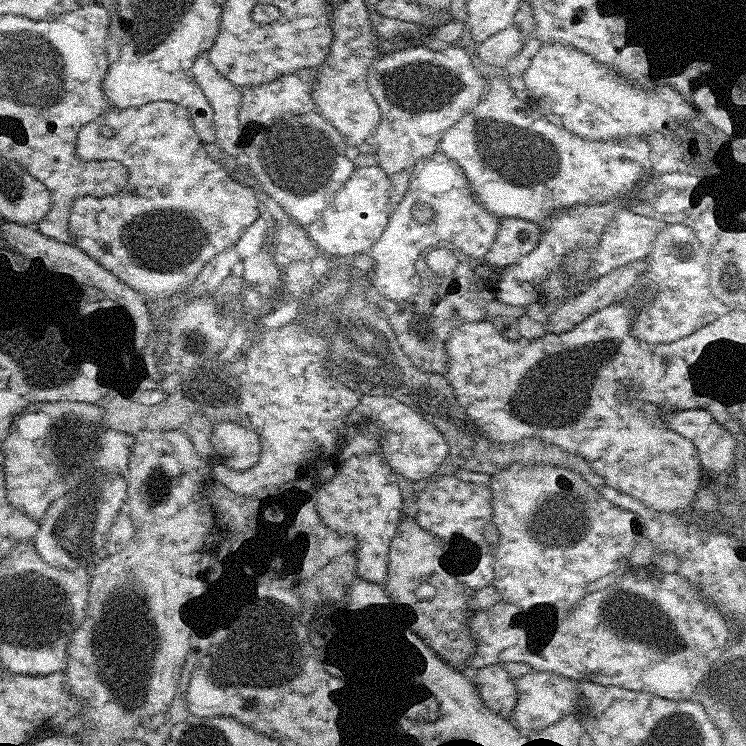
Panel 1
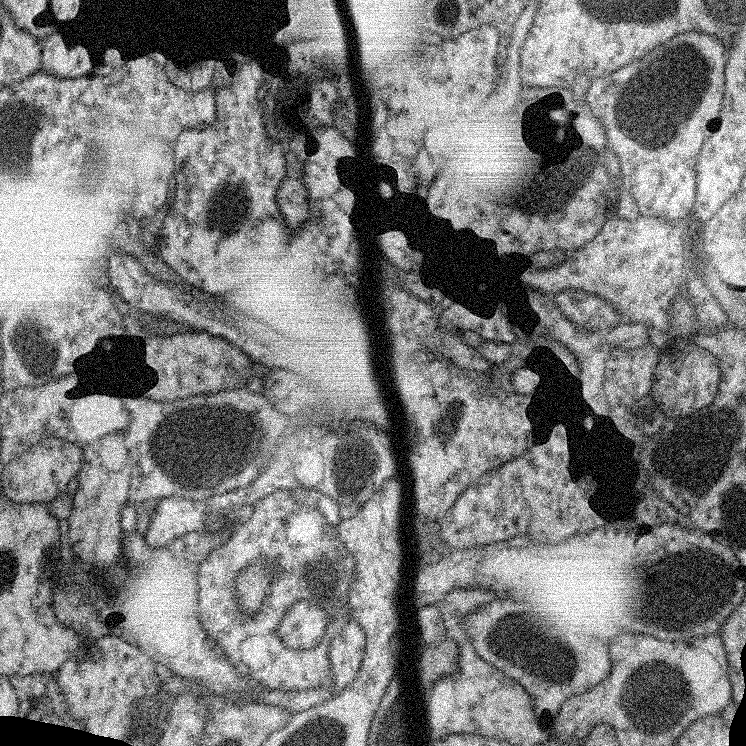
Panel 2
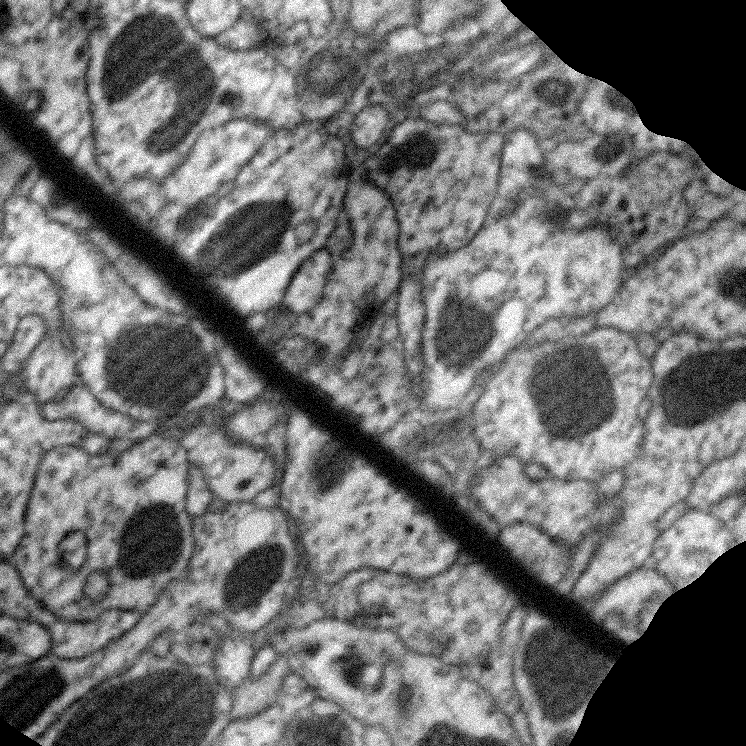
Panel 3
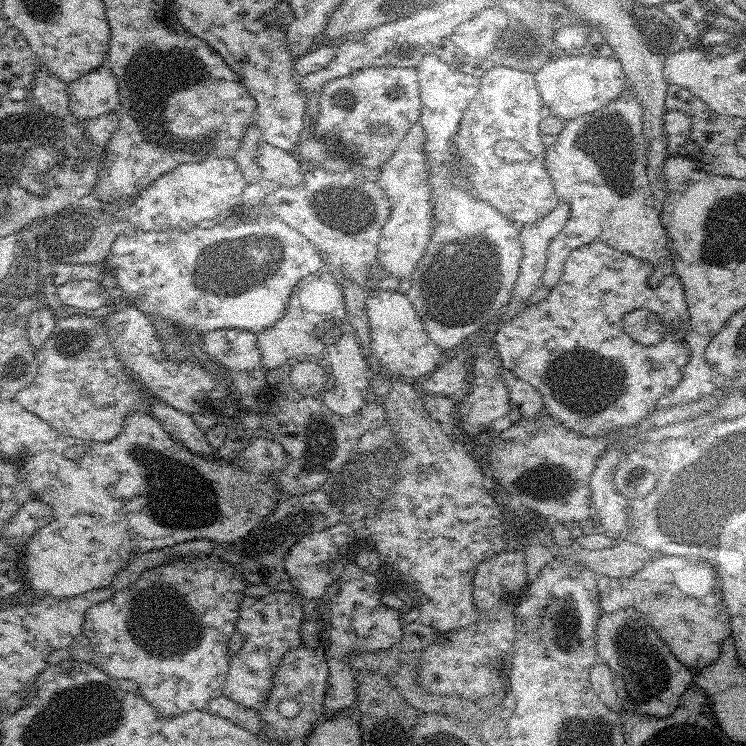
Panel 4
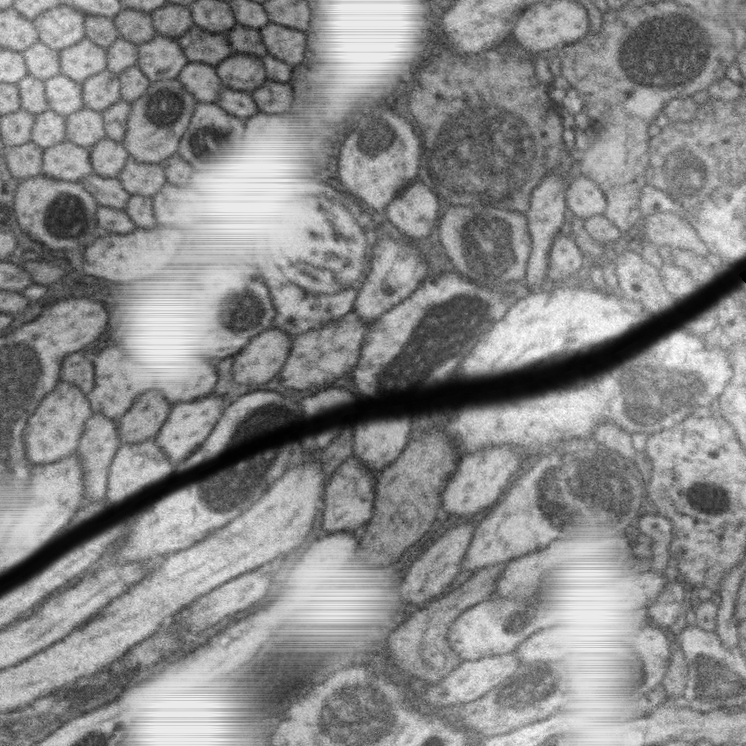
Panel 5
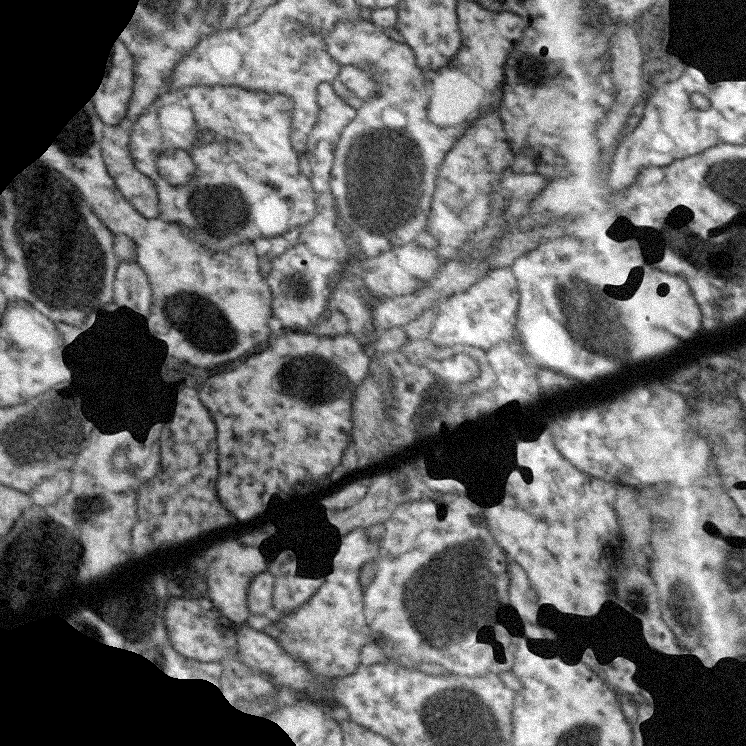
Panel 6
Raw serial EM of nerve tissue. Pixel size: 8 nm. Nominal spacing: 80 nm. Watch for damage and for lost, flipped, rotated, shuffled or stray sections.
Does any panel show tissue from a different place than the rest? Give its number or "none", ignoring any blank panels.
5

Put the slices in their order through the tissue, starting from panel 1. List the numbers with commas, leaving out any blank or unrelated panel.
1, 4, 3, 6, 2

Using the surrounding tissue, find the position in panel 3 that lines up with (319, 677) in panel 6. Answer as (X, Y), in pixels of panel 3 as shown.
(630, 530)

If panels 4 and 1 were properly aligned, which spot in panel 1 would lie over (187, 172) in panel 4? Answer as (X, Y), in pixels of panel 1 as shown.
(581, 68)

